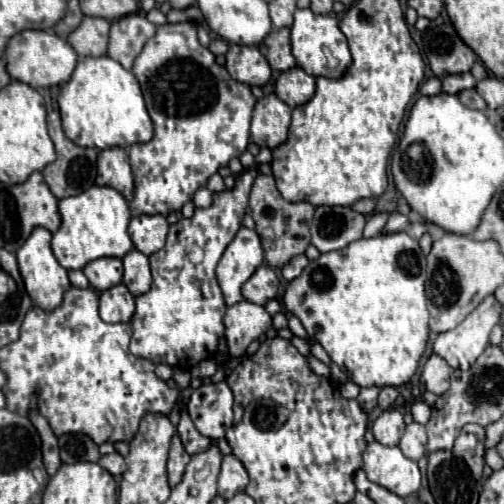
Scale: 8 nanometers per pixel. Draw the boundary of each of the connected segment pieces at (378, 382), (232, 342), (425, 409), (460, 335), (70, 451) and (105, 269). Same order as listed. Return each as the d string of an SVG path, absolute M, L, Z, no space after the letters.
M407 233L359 239L341 251L329 251L317 261L311 261L301 277L287 285L283 303L287 311L301 319L305 331L323 345L331 361L347 371L355 385L401 387L413 379L429 339L425 267L427 261L419 243Z
M241 301L227 307L223 323L229 354L231 358L237 359L245 353L251 341L255 341L263 331L269 329L271 315L263 305Z
M415 401L411 413L413 413L413 419L415 419L417 423L425 425L425 423L429 421L429 417L431 417L431 407L429 407L425 401Z
M493 295L471 311L455 329L439 333L433 351L443 357L453 369L469 369L489 345L491 329L501 321L503 307Z
M73 433L59 437L61 447L61 461L63 463L77 463L77 461L99 461L99 447L89 439L85 433Z
M103 257L103 259L95 259L95 261L87 263L83 273L95 291L105 291L105 289L121 283L123 263L121 263L121 259L115 259L115 257Z

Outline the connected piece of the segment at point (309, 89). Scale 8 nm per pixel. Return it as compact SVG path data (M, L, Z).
M301 67L283 71L275 83L275 95L287 103L291 109L307 103L315 91L315 77L307 75Z

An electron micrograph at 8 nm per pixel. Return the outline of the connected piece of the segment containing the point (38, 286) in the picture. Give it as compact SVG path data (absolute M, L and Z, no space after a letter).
M37 227L31 237L23 243L23 247L17 251L17 261L19 261L19 271L21 277L25 281L25 289L33 301L33 305L41 307L43 311L53 311L61 305L63 293L71 287L69 277L67 277L67 269L63 269L53 251L51 251L51 233L45 231L43 227Z

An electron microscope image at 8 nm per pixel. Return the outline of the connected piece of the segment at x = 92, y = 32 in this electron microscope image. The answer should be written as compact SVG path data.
M85 17L81 25L69 35L71 47L79 57L87 55L105 55L109 43L111 23L101 17Z

